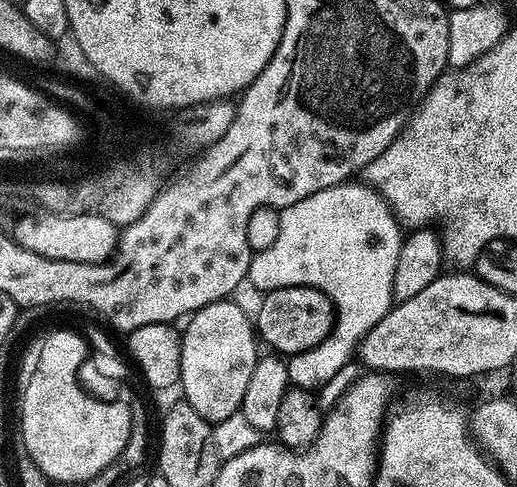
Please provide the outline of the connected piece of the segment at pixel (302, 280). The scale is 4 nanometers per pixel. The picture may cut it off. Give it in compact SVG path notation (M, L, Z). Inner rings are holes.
M349 180L340 186L322 188L322 192L314 192L314 196L306 196L306 200L298 200L298 204L290 204L279 211L279 216L278 236L274 244L253 253L247 279L263 292L291 286L309 286L321 290L332 301L336 320L326 340L287 359L289 383L297 390L316 392L319 386L338 377L340 369L348 361L353 361L360 342L393 307L394 268L398 268L402 227L389 208L388 201L376 189L360 180Z

